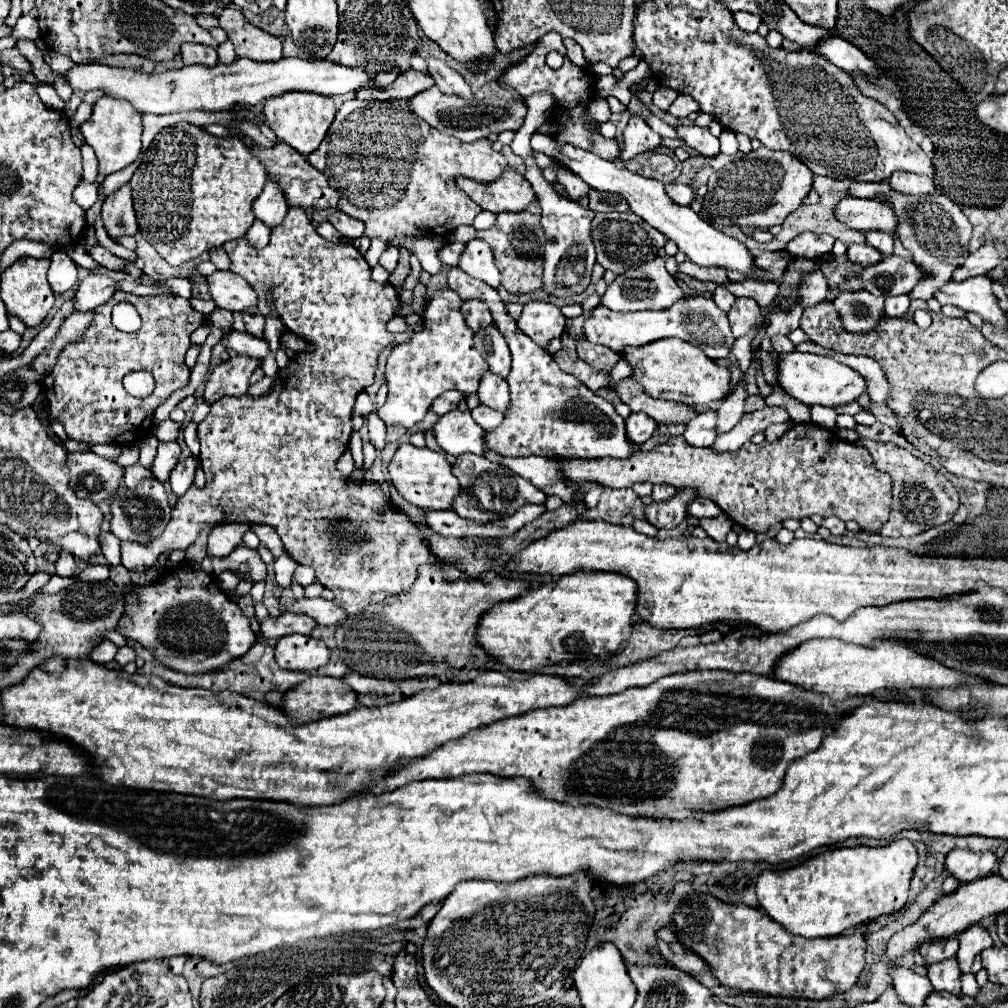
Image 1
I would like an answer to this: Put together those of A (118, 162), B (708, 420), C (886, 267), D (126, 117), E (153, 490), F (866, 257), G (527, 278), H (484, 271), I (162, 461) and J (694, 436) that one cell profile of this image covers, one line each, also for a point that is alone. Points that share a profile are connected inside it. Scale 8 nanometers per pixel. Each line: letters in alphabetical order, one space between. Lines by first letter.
A D
B J
C
E
F
G
H
I

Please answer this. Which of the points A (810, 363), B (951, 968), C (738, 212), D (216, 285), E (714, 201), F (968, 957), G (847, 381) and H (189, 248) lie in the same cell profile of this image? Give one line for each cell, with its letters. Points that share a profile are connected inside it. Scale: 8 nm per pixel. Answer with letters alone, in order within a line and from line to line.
A G
B
C E
D
F
H

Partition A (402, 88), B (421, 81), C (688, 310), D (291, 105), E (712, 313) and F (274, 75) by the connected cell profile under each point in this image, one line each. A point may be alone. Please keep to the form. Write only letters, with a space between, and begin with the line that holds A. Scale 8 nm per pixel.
A B
C E
D
F

